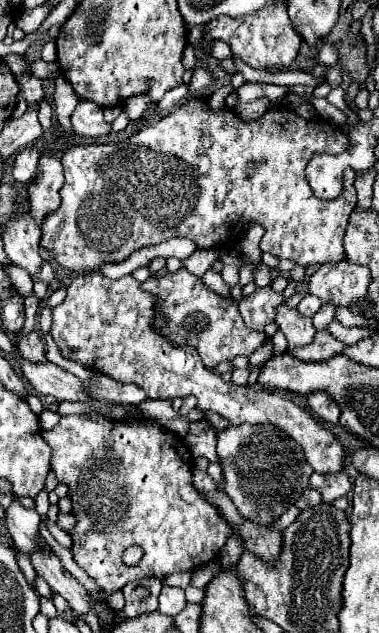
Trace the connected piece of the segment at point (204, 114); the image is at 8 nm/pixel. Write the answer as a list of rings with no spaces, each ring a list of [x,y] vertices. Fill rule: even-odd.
[[[189,100],[185,106],[177,108],[173,114],[161,118],[157,124],[151,124],[147,128],[143,128],[141,132],[137,132],[135,136],[119,142],[119,144],[105,144],[105,146],[73,146],[69,148],[61,162],[65,168],[65,184],[61,188],[61,206],[59,210],[51,212],[43,224],[43,236],[41,236],[41,248],[45,248],[53,260],[69,270],[75,272],[91,272],[95,270],[101,262],[123,262],[131,256],[131,252],[143,248],[143,246],[151,246],[151,244],[161,244],[169,238],[175,236],[183,236],[189,238],[193,242],[199,244],[199,248],[213,248],[213,246],[223,246],[223,242],[229,242],[233,238],[239,236],[239,226],[247,226],[249,222],[257,222],[265,228],[265,236],[261,240],[261,250],[269,252],[277,258],[289,258],[299,266],[311,266],[311,264],[329,264],[329,262],[341,262],[345,258],[345,250],[343,250],[343,234],[345,234],[345,226],[349,220],[349,214],[353,210],[353,206],[337,206],[337,200],[319,200],[313,196],[313,190],[307,186],[305,180],[305,166],[311,160],[311,156],[315,152],[327,152],[327,154],[341,154],[349,148],[349,138],[347,134],[343,134],[341,130],[337,130],[334,125],[328,122],[319,122],[316,119],[305,120],[301,118],[297,112],[287,110],[287,108],[277,108],[277,110],[269,110],[263,118],[255,120],[255,122],[243,122],[233,110],[219,110],[219,112],[211,112],[207,108],[205,100]]]

